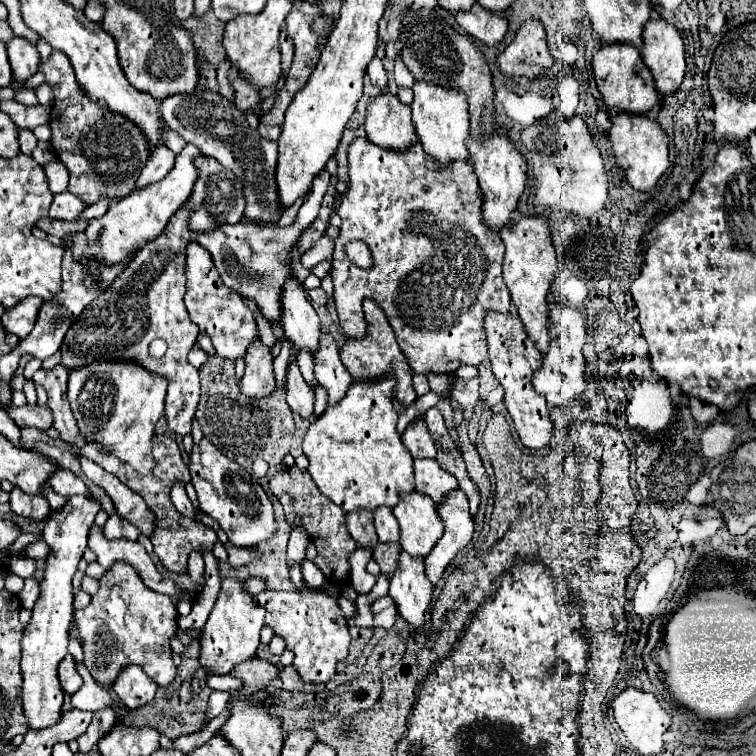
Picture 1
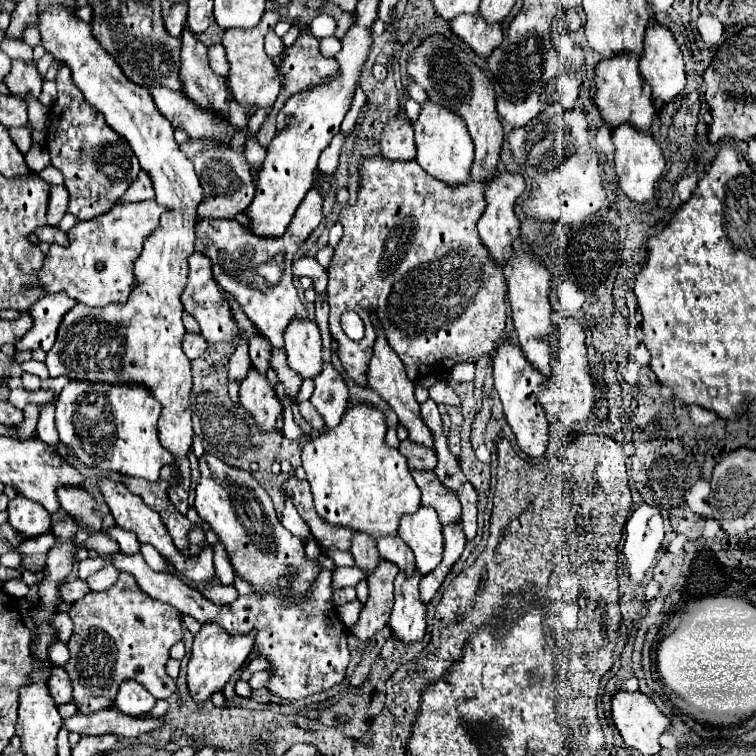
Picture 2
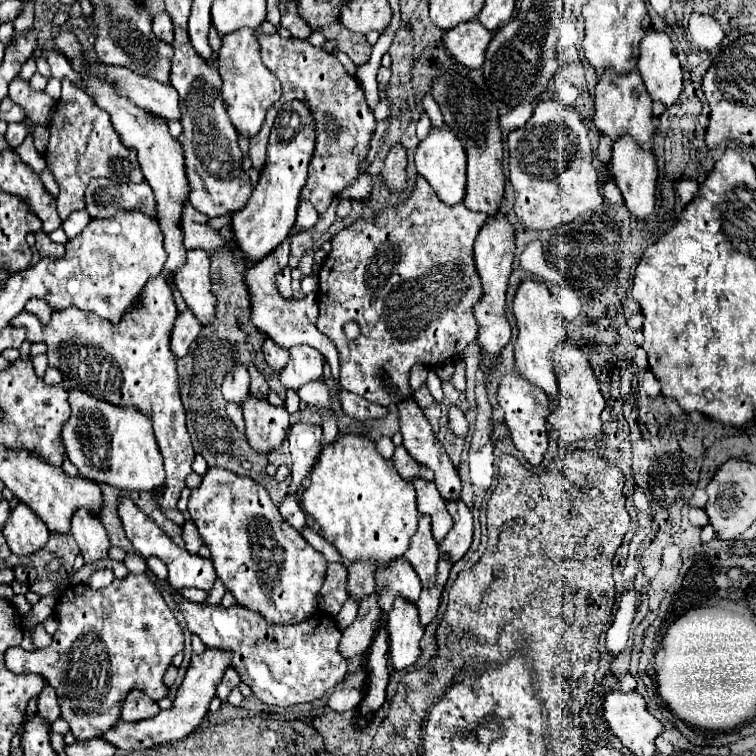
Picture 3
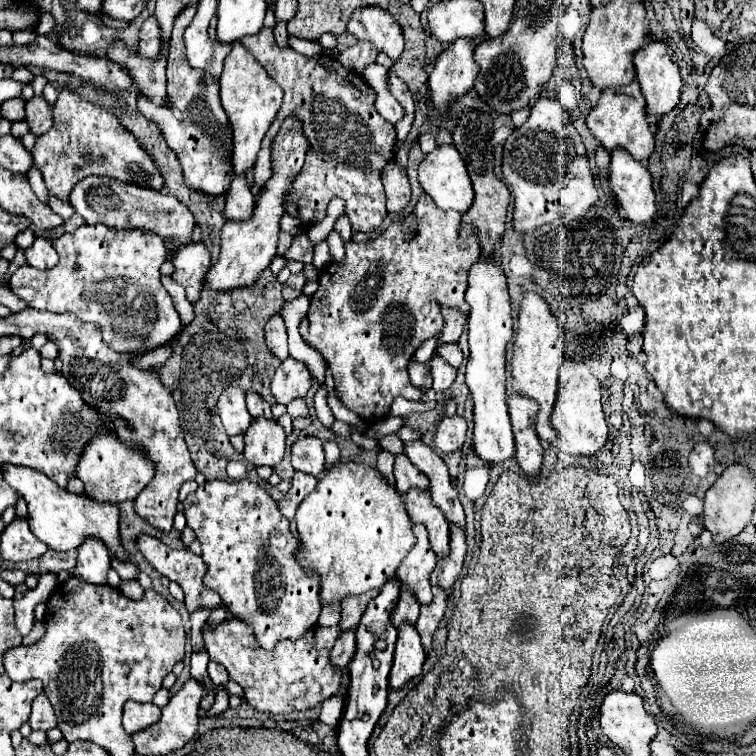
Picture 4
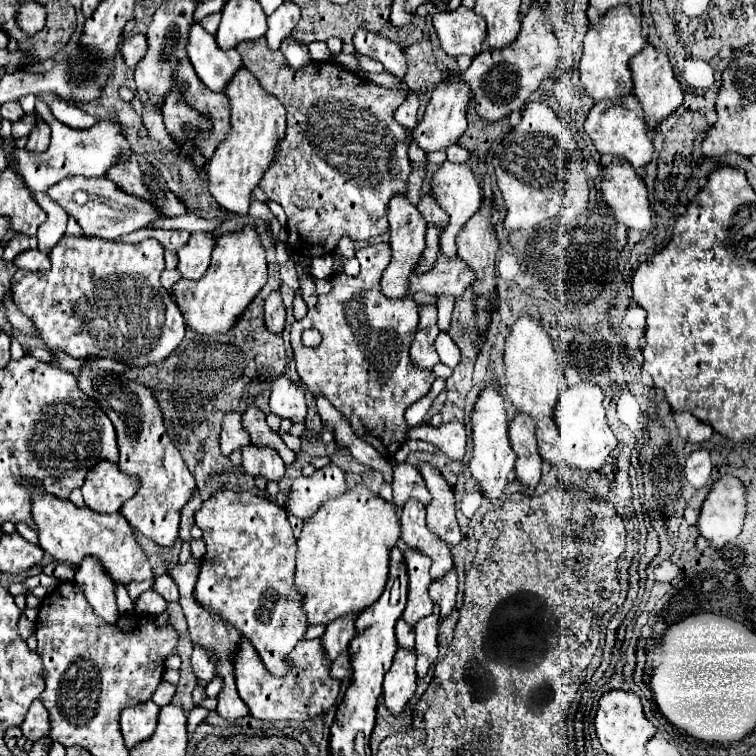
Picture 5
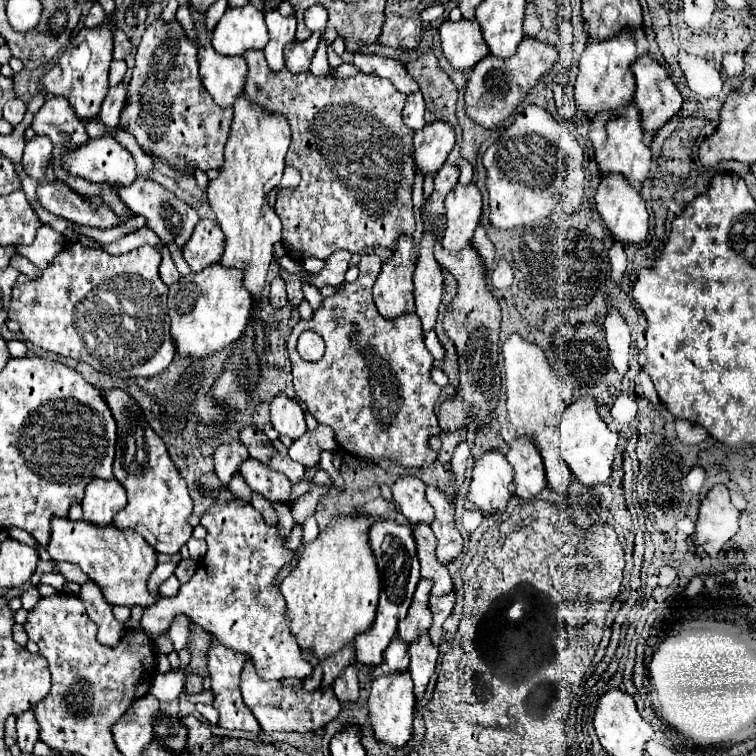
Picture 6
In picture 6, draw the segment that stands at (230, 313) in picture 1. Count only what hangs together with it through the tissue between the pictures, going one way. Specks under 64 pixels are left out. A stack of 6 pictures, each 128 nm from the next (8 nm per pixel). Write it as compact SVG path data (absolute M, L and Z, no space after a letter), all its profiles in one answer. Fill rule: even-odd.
M200 220L182 250L184 260L194 272L200 272L220 260L224 252L224 240L226 236L214 220ZM224 442L214 450L214 472L222 486L228 486L240 464L250 458L242 442Z

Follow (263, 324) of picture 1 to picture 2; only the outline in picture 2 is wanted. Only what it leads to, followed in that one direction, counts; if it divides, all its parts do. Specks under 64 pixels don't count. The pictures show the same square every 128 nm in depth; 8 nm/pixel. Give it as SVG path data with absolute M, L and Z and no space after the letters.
M256 334L256 336L250 338L248 348L250 348L252 366L254 366L258 372L266 374L266 372L268 372L268 356L270 356L272 344L270 344L262 334Z

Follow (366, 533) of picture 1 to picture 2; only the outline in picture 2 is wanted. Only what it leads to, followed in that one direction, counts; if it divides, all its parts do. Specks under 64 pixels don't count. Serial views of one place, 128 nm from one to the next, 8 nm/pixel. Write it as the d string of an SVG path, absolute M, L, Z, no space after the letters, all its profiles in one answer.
M354 532L350 554L356 566L364 570L366 578L376 570L376 564L380 562L378 552L376 552L376 540L372 540L370 536L364 536L364 532Z

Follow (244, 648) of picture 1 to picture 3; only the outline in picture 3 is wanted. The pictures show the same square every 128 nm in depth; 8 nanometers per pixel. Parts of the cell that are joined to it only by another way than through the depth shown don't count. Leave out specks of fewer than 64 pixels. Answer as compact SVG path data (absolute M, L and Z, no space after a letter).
M206 648L206 652L200 656L194 654L190 660L188 672L176 692L176 700L172 702L172 708L160 712L154 718L140 720L136 724L128 724L120 720L112 730L104 734L104 740L122 750L144 750L144 748L162 746L166 742L186 738L190 732L194 732L202 724L202 718L208 712L208 704L216 694L216 684L220 682L224 670L230 666L230 658L232 658L232 652L222 652L222 650L212 650L212 648Z

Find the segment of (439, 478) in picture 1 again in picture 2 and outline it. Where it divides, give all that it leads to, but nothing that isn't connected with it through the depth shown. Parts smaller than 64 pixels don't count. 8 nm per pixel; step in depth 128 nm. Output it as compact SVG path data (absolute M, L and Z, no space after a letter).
M414 470L412 478L416 480L418 488L422 490L422 506L430 506L438 512L440 524L450 526L460 520L460 502L454 492L446 490L434 472Z

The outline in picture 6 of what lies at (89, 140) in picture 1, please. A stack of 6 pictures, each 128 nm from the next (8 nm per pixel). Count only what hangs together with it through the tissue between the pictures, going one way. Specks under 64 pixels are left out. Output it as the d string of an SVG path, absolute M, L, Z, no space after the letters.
M136 178L136 182L130 184L130 186L118 186L118 194L120 194L122 202L124 202L136 216L144 216L146 228L150 228L152 232L156 232L164 244L176 242L176 246L178 246L180 250L182 250L182 246L188 242L194 226L196 226L198 220L200 220L200 216L196 214L196 210L194 210L192 206L188 206L186 202L180 202L170 190L162 188L158 182L152 182L152 180Z

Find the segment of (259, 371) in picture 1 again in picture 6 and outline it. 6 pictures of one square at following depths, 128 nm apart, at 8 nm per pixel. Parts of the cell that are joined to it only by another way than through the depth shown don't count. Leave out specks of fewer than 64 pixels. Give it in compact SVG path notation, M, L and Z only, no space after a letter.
M248 458L240 466L240 474L246 480L246 484L250 486L250 490L256 494L262 494L270 504L278 504L278 502L290 504L292 484L280 472L264 468L264 464L260 464L258 460Z

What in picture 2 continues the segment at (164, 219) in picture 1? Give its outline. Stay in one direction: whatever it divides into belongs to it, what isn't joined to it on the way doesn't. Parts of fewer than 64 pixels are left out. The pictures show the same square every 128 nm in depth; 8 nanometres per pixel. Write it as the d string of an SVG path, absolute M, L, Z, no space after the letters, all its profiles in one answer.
M144 200L144 202L128 202L128 204L116 204L110 212L104 212L92 220L78 222L74 228L68 232L70 244L58 246L52 244L44 264L38 272L38 286L46 294L56 294L56 292L66 292L70 298L74 298L80 304L86 306L106 306L106 304L124 304L128 300L132 288L136 286L136 276L134 276L134 262L142 252L144 240L160 226L160 216L162 216L162 206L156 200Z

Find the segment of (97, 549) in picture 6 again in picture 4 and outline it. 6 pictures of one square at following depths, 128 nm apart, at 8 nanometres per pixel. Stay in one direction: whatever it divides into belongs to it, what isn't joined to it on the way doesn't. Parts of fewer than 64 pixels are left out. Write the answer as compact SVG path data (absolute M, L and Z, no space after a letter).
M4 466L4 478L6 482L26 500L28 504L28 516L30 516L30 530L38 540L48 544L48 548L56 552L68 552L78 548L86 538L98 538L106 544L106 548L118 558L120 562L128 562L130 554L120 542L118 532L118 506L114 504L100 504L88 496L76 496L70 494L66 488L60 488L56 482L52 482L48 476L40 474L38 470L26 468L26 466Z

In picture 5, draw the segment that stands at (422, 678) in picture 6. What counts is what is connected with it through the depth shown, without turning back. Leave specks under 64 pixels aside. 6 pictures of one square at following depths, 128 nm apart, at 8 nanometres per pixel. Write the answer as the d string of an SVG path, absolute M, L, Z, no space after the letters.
M434 608L434 612L422 620L418 620L418 624L414 626L414 634L416 634L416 676L424 678L428 668L436 662L438 658L438 644L436 644L436 634L438 634L438 616L440 616L440 608Z

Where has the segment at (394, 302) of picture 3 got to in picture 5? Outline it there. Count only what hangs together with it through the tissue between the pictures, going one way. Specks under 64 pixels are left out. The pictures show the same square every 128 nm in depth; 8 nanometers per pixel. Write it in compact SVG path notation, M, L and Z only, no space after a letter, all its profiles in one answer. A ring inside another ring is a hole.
M426 194L426 196L420 200L418 210L420 210L420 214L426 218L428 224L440 224L442 228L446 228L448 216L446 216L444 210L434 202L434 198L432 198L430 194ZM372 244L356 252L360 262L360 276L348 278L346 274L334 274L330 278L332 290L326 296L318 296L314 308L302 320L296 320L290 330L290 344L294 350L296 372L300 376L300 384L304 384L312 396L326 396L332 406L348 420L354 428L356 436L370 446L374 446L386 460L394 458L394 454L408 442L410 426L404 420L404 412L416 400L424 398L434 382L432 372L424 372L408 362L408 350L412 344L412 336L418 326L418 306L414 300L388 300L380 292L380 276L390 262L390 244ZM438 254L438 260L436 260L436 266L432 268L432 272L428 272L424 276L416 276L412 272L410 292L424 290L432 296L450 292L456 298L460 298L462 292L472 284L472 280L474 280L474 272L470 270L470 266L466 262L462 262L458 256L448 260L442 254ZM304 328L316 328L322 334L322 344L318 348L306 348L300 342L300 334Z

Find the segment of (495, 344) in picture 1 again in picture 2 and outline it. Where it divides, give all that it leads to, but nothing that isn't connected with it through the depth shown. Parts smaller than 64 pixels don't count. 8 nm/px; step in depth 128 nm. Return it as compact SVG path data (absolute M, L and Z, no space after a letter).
M510 342L502 344L496 350L492 366L494 366L494 388L500 396L504 418L510 424L512 432L516 434L518 448L530 458L542 456L548 444L548 422L546 422L544 408L538 402L538 394L542 392L542 384L546 382L546 378L532 368L532 364L524 358L520 346L512 346Z

